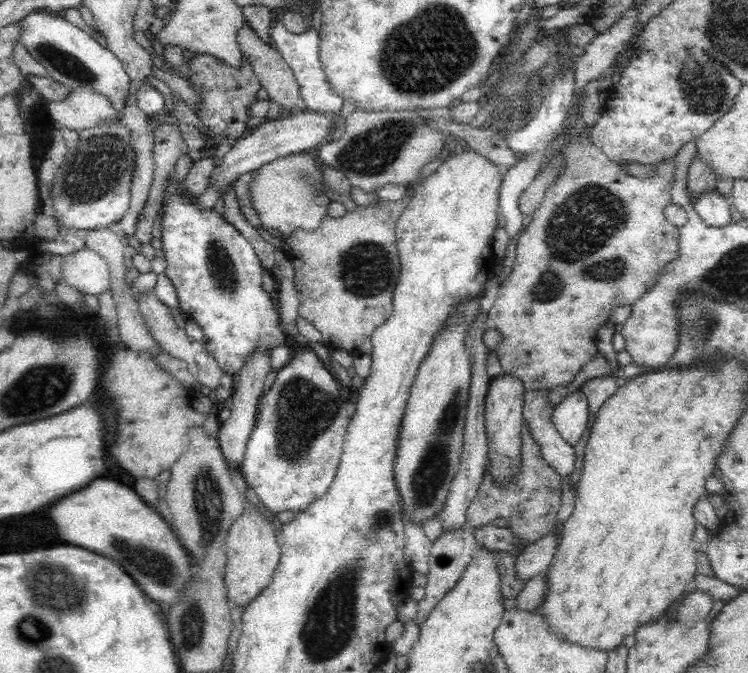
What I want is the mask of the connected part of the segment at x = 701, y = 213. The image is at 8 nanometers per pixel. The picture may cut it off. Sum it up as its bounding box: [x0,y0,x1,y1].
[691,188,731,228]

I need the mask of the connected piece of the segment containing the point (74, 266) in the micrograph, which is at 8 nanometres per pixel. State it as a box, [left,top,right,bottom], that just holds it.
[61,247,111,294]

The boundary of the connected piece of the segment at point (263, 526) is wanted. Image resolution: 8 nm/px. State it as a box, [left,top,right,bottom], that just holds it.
[224,501,281,608]

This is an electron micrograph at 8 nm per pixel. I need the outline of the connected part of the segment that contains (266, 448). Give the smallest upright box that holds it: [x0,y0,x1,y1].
[239,347,350,514]

